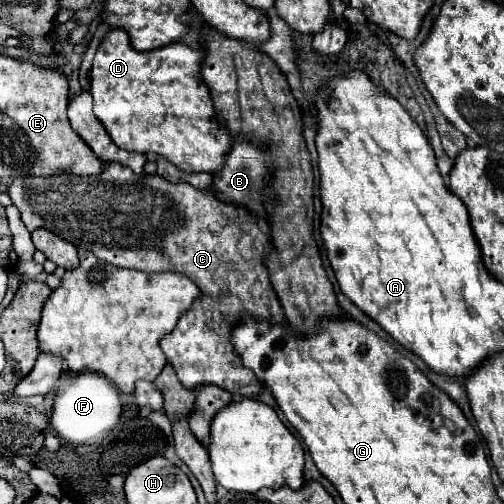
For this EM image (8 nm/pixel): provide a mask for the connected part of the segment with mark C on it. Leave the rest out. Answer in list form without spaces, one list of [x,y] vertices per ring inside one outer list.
[[[107,162],[99,176],[71,176],[63,174],[57,178],[41,178],[41,182],[29,182],[27,178],[15,178],[7,186],[7,194],[21,212],[21,220],[29,232],[45,228],[61,236],[63,240],[75,244],[77,248],[89,250],[99,260],[113,264],[117,268],[139,268],[139,270],[173,270],[189,276],[197,286],[201,296],[195,298],[191,308],[181,314],[177,326],[165,334],[161,350],[175,368],[179,380],[187,388],[197,388],[199,384],[215,384],[231,394],[255,396],[261,382],[255,374],[245,368],[229,344],[231,326],[241,314],[251,314],[253,318],[267,318],[273,322],[283,320],[283,310],[279,298],[269,282],[269,272],[263,264],[263,256],[271,250],[267,234],[257,226],[257,222],[235,208],[233,204],[219,200],[213,190],[197,190],[191,184],[179,182],[171,184],[165,178],[153,174],[135,176],[129,168],[121,164]]]

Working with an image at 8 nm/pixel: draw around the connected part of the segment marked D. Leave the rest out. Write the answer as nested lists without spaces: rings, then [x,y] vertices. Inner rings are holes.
[[[111,30],[97,48],[91,68],[93,112],[113,138],[113,142],[127,152],[153,152],[167,158],[175,168],[187,174],[207,172],[217,174],[225,162],[225,146],[215,142],[215,120],[211,110],[211,96],[203,82],[199,82],[199,64],[203,50],[193,50],[187,44],[173,42],[151,52],[137,52],[127,44],[123,30]]]

